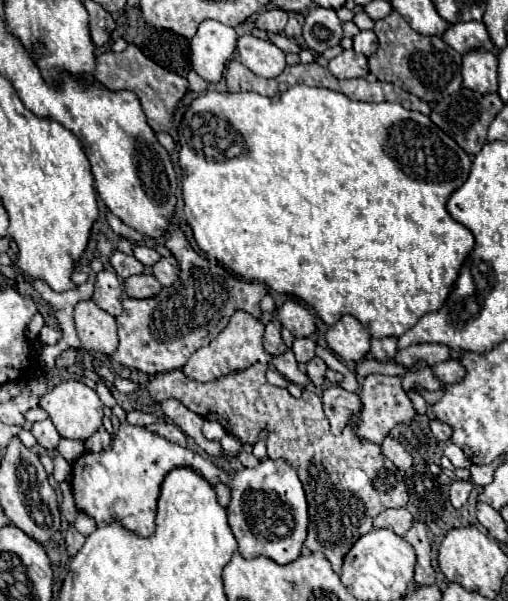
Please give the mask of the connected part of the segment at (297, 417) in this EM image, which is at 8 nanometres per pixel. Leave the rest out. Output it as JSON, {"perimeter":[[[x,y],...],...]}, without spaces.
{"perimeter":[[[255,363],[255,365],[251,365],[249,369],[245,369],[245,371],[241,371],[241,373],[235,373],[235,375],[227,375],[227,377],[221,377],[221,379],[215,379],[215,381],[209,381],[209,383],[199,383],[199,381],[191,381],[191,379],[187,379],[185,375],[183,375],[183,371],[169,371],[169,373],[159,373],[159,375],[153,375],[151,379],[149,379],[149,383],[147,383],[147,395],[151,397],[151,399],[155,399],[155,401],[165,401],[165,399],[177,399],[177,401],[181,401],[187,409],[191,409],[193,413],[197,413],[197,415],[201,415],[201,417],[205,417],[205,419],[209,419],[209,421],[217,421],[217,423],[221,423],[229,433],[233,433],[241,443],[255,443],[255,439],[257,439],[257,433],[259,433],[259,429],[261,427],[267,427],[269,429],[269,439],[267,439],[267,457],[269,459],[287,459],[295,469],[301,469],[301,483],[303,483],[303,489],[305,489],[305,493],[307,493],[307,503],[309,503],[309,535],[307,535],[307,541],[305,541],[305,547],[309,549],[309,551],[305,551],[305,553],[311,553],[311,551],[321,551],[329,561],[331,561],[331,565],[333,565],[333,571],[337,571],[337,573],[341,573],[341,563],[343,563],[343,557],[345,557],[345,553],[353,547],[353,543],[361,537],[361,535],[365,535],[365,533],[369,533],[371,529],[373,529],[373,517],[377,517],[377,513],[381,513],[381,511],[385,511],[385,509],[389,509],[389,507],[405,507],[407,505],[407,501],[409,501],[409,495],[407,495],[407,485],[405,485],[405,481],[403,481],[403,475],[401,475],[401,471],[381,453],[381,447],[379,445],[369,445],[369,443],[361,443],[361,441],[357,441],[357,437],[353,437],[353,431],[351,431],[351,427],[347,427],[347,429],[343,429],[343,433],[341,435],[333,435],[331,433],[331,429],[329,429],[329,421],[327,421],[327,417],[325,417],[325,413],[323,413],[323,403],[321,403],[321,399],[313,393],[313,391],[307,391],[307,389],[303,389],[303,397],[301,399],[295,399],[295,397],[291,397],[289,395],[289,391],[287,389],[279,389],[279,387],[275,387],[275,385],[271,385],[269,381],[267,381],[267,377],[265,377],[265,371],[267,371],[267,365],[265,363]]]}

